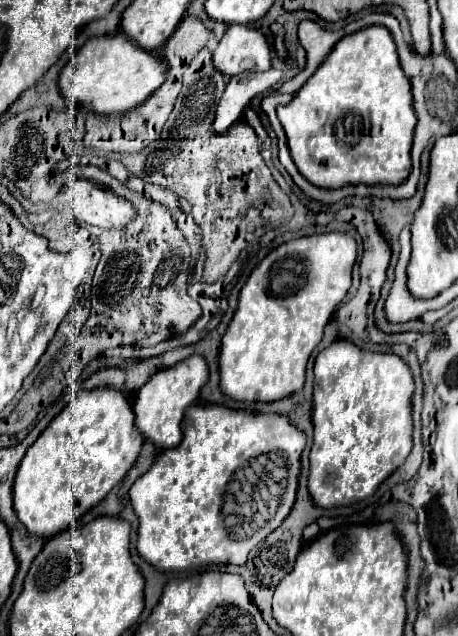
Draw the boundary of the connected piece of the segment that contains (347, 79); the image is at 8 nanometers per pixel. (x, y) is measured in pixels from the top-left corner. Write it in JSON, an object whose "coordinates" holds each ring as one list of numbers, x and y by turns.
{"coordinates":[[369,26,343,36,295,98,277,108,277,116,285,128,287,146,297,170,319,188,341,188,359,182,397,186,411,172,409,152,417,116,409,78,399,64,393,36,385,26]]}

